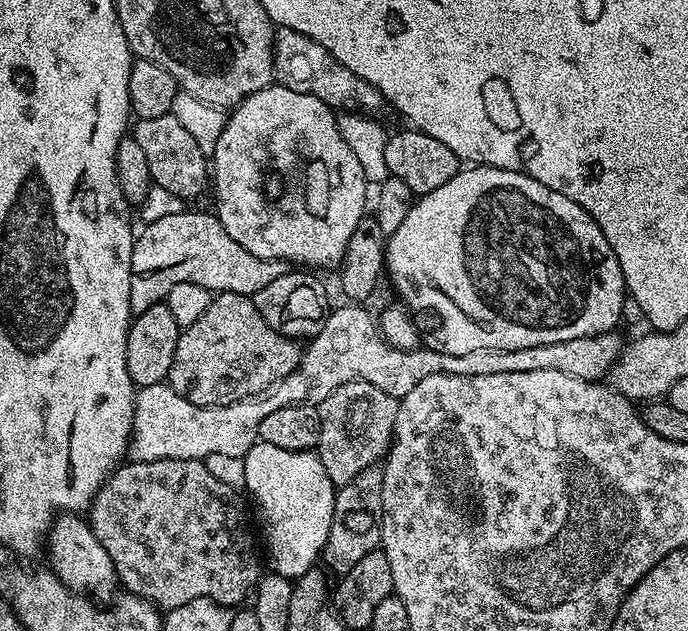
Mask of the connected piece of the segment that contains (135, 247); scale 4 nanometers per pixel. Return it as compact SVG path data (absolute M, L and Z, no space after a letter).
M211 211L168 212L150 221L141 232L139 229L132 241L130 306L137 313L167 301L178 282L194 282L194 286L202 286L213 294L233 292L252 297L288 271L289 261L258 258L246 246L238 246Z

